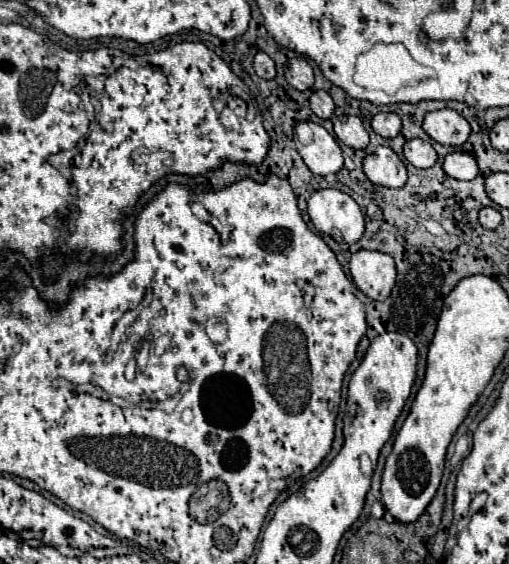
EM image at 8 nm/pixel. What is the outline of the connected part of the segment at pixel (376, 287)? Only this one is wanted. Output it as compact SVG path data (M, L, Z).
M358 250L350 258L350 274L358 290L372 300L386 300L396 282L394 258L384 252Z

